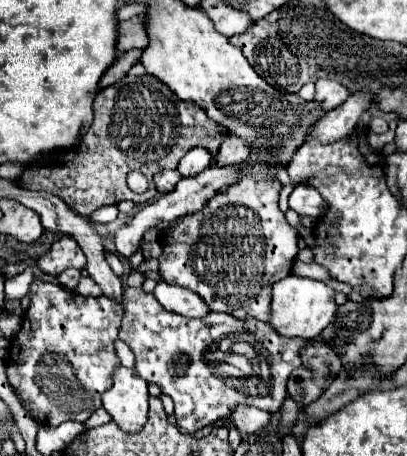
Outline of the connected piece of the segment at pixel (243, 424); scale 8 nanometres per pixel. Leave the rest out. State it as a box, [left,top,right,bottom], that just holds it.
[231,406,271,434]

